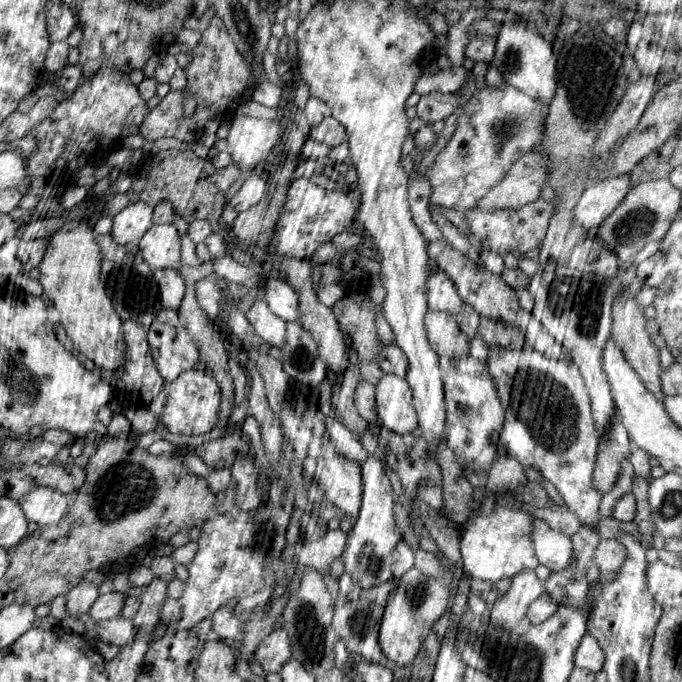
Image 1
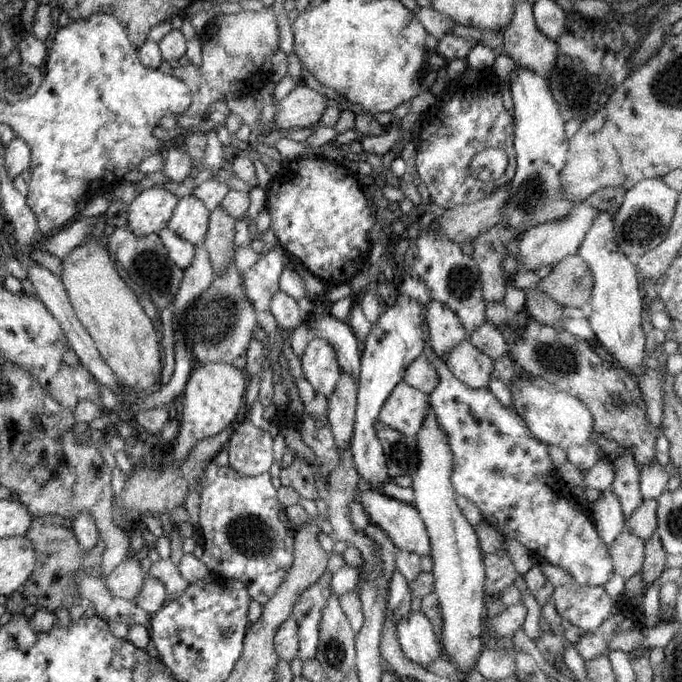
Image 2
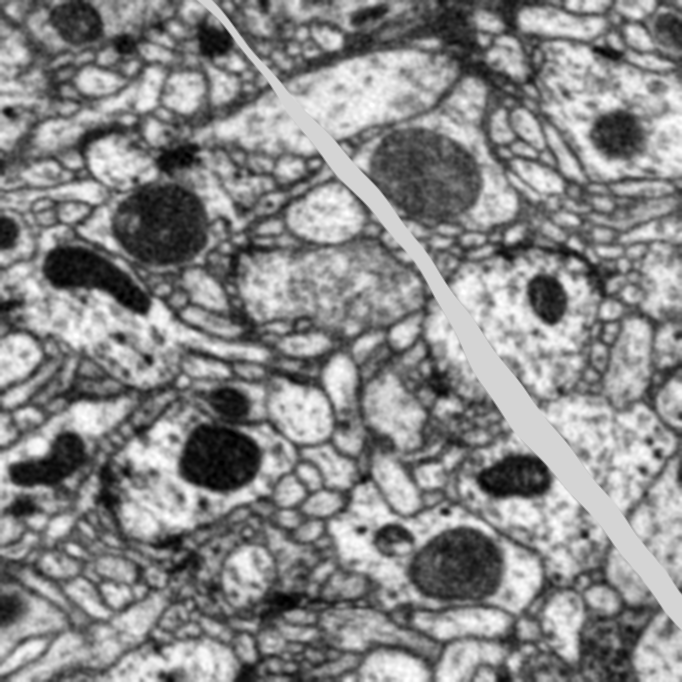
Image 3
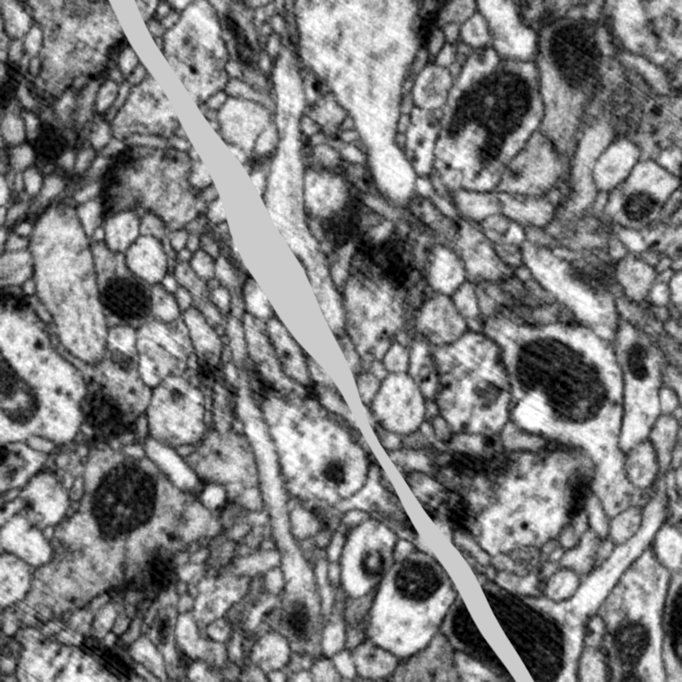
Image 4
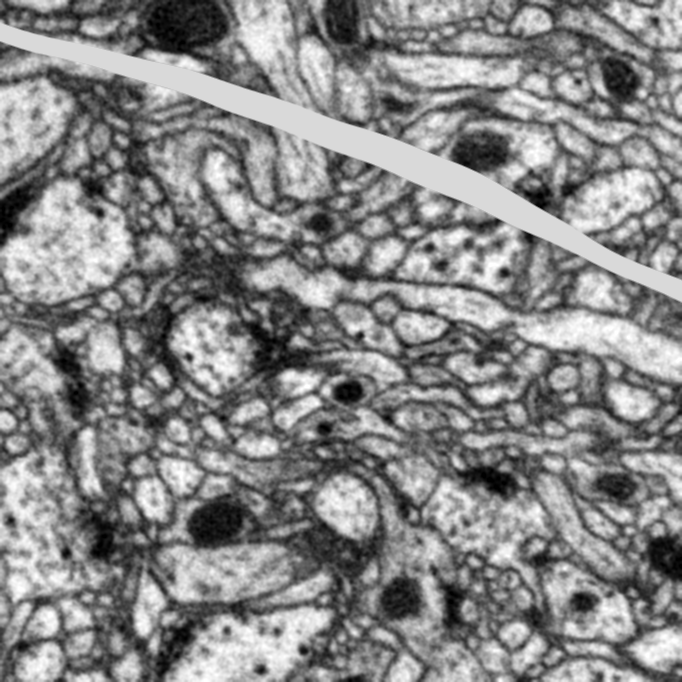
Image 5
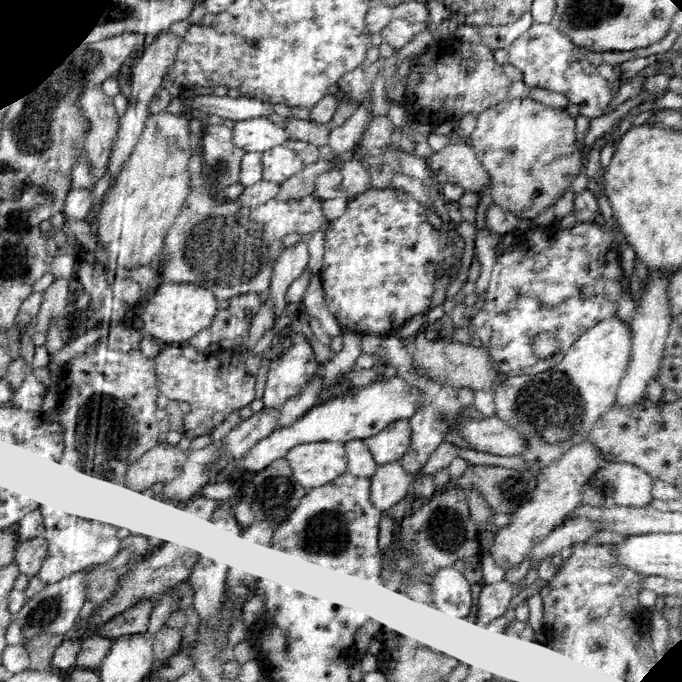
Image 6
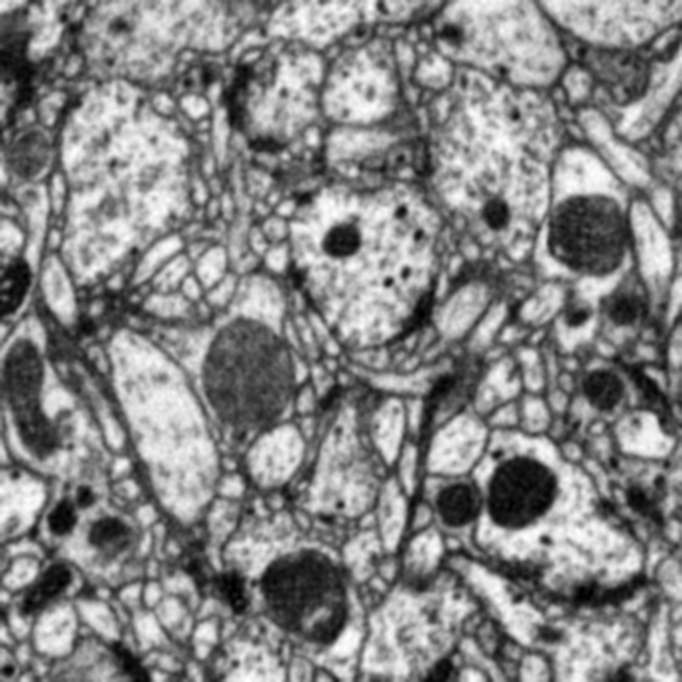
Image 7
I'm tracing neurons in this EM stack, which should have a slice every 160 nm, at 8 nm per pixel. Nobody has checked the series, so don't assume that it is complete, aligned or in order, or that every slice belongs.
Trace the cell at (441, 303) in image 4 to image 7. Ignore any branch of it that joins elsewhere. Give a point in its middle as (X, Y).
(535, 417)

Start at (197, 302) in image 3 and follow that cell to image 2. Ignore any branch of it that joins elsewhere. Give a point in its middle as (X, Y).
(257, 670)

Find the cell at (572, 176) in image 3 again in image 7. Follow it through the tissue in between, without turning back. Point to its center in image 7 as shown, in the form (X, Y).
(162, 249)

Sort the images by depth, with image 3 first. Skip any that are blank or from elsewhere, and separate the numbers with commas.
3, 7, 6, 2, 5, 1, 4

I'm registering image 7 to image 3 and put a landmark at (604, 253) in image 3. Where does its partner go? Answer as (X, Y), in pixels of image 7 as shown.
(280, 187)

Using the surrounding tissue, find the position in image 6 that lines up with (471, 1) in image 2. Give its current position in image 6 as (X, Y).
(642, 201)

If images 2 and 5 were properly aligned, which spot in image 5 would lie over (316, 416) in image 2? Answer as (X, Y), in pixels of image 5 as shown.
(398, 394)

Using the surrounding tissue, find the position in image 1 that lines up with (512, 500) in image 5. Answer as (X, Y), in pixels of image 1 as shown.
(265, 558)

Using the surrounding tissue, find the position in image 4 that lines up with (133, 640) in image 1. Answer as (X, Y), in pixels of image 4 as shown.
(156, 649)

